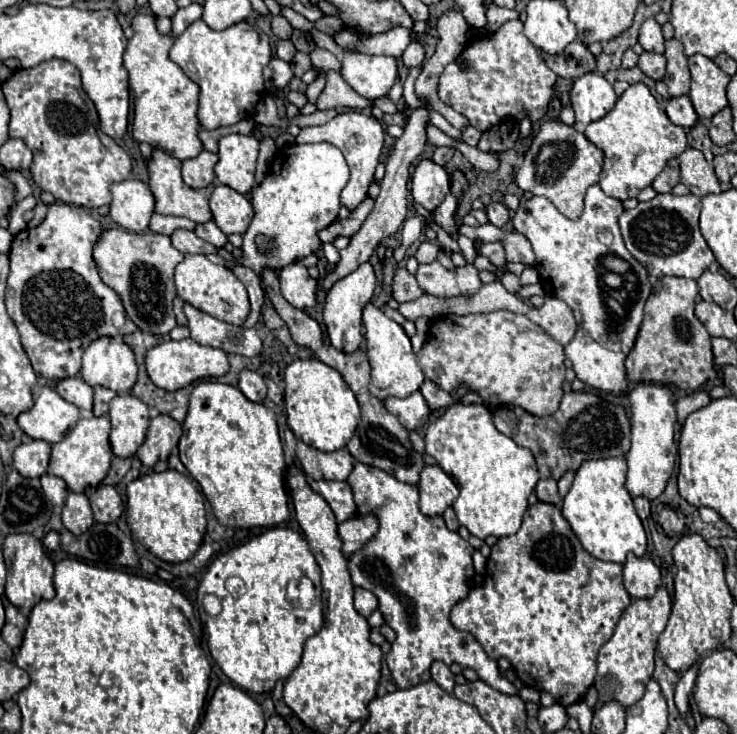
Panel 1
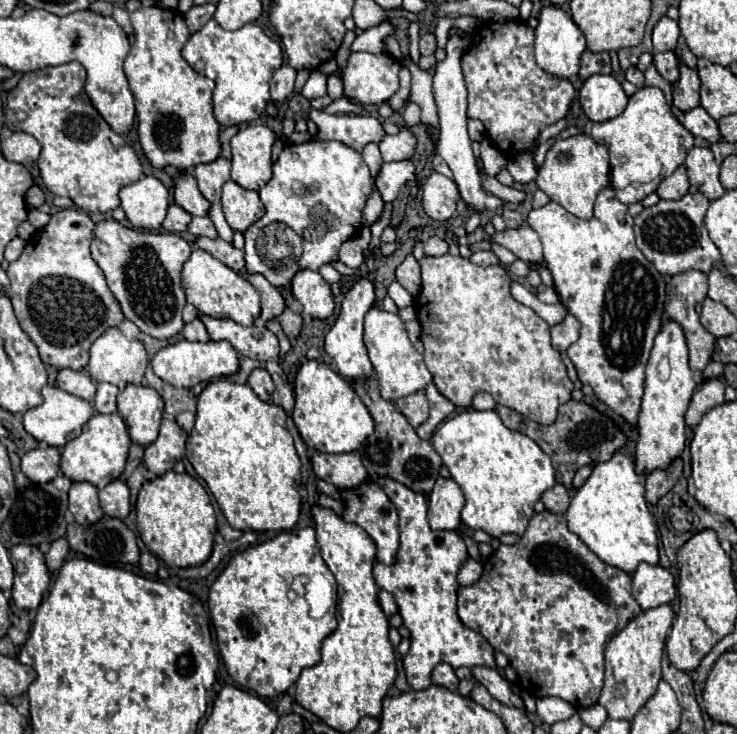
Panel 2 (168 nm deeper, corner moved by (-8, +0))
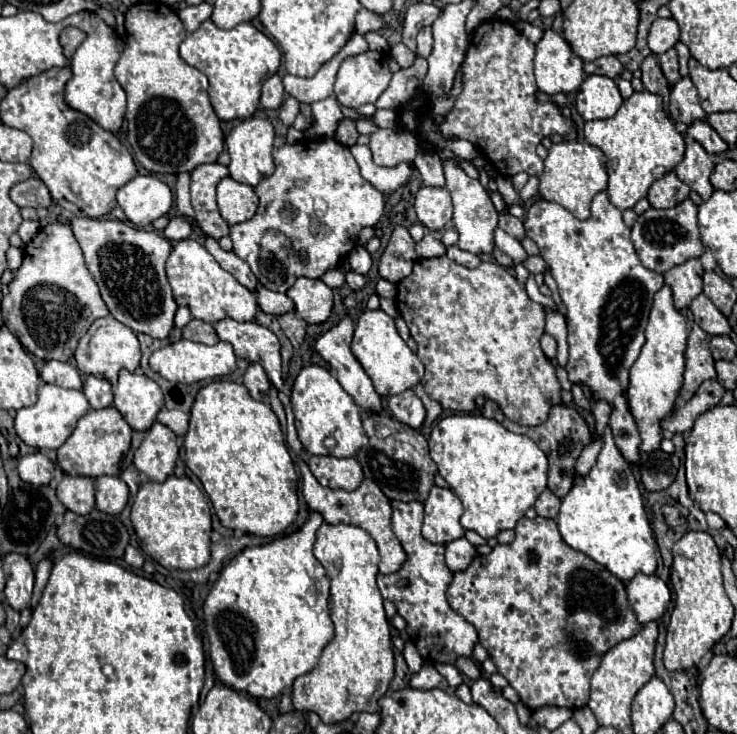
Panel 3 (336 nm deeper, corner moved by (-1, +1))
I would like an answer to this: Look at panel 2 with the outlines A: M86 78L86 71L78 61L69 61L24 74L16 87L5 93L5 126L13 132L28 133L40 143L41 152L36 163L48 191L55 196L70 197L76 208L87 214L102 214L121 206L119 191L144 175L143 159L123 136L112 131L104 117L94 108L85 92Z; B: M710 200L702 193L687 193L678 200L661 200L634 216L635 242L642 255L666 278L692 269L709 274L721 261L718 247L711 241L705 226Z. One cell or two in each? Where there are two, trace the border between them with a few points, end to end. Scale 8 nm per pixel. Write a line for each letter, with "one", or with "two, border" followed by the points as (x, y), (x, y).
A: one
B: one

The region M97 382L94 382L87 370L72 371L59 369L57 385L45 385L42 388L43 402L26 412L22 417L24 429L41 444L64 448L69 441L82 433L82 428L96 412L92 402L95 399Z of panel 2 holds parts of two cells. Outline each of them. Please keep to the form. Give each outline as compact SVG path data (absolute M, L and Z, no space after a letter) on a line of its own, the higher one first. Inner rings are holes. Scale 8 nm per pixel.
M59 369L56 386L62 391L67 391L67 393L91 403L95 399L97 391L97 382L92 380L86 369L84 371Z
M45 385L42 388L43 402L26 412L22 417L24 429L41 444L47 446L64 448L69 441L75 439L82 433L82 428L96 412L93 404L89 401L62 391L58 386Z

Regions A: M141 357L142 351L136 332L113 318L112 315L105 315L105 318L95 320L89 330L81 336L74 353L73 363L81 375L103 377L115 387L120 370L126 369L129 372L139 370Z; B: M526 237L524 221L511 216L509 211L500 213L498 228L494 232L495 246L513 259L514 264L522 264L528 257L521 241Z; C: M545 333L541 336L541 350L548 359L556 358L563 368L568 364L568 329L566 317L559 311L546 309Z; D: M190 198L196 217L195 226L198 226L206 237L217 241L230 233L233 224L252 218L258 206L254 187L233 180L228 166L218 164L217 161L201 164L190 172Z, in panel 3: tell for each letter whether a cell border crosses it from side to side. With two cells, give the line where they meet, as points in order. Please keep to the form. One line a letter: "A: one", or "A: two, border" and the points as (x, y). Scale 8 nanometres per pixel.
A: one
B: two, border (498, 227), (509, 234), (520, 241)
C: two, border (545, 333), (548, 333), (556, 342), (556, 357)
D: two, border (229, 175), (215, 187), (215, 200), (218, 212), (230, 226)

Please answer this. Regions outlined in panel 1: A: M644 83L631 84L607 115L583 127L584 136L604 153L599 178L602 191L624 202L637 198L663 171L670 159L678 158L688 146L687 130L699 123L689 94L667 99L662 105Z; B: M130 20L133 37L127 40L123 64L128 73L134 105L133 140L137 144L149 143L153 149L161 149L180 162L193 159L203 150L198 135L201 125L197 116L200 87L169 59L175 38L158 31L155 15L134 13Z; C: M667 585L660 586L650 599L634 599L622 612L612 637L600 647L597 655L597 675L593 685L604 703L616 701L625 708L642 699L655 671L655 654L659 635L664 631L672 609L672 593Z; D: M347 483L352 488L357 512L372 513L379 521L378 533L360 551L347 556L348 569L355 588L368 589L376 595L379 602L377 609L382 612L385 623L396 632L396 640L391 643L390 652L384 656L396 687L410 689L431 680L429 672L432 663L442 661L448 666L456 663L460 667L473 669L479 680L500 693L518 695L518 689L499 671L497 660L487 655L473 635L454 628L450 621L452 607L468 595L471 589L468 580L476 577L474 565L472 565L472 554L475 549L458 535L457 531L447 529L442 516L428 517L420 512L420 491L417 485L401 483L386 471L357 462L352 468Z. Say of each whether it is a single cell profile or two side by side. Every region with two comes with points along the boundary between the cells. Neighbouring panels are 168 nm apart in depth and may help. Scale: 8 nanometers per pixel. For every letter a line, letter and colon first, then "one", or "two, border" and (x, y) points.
A: two, border (664, 105), (667, 116), (675, 124), (686, 130)
B: one
C: one
D: one

